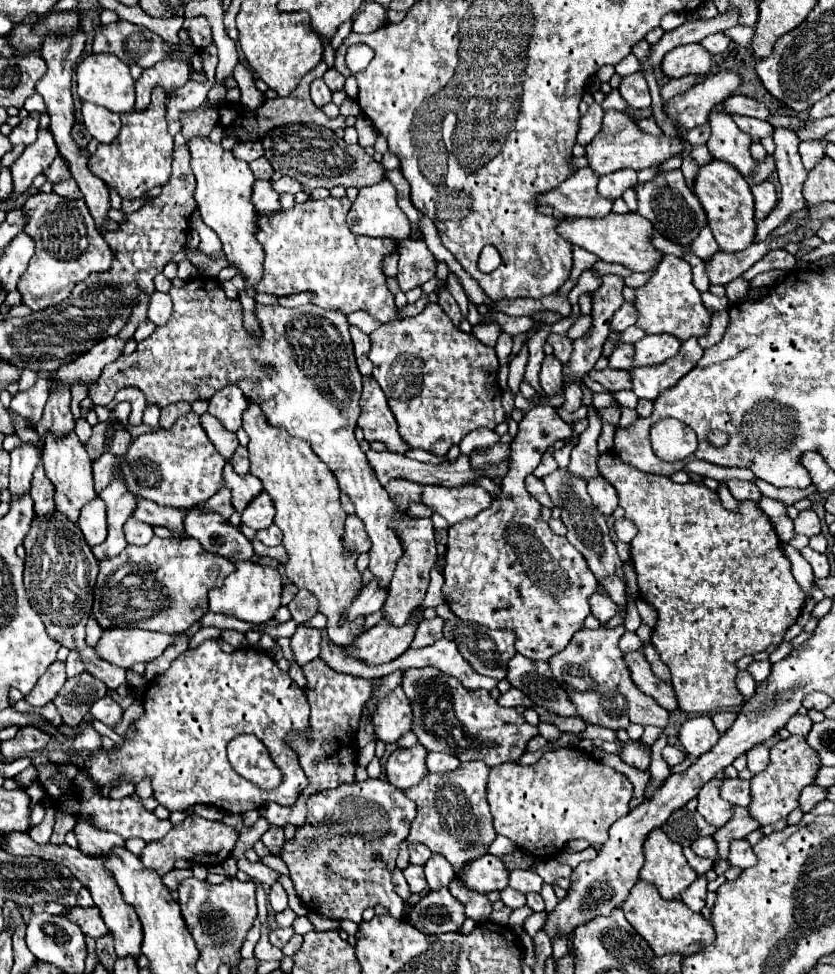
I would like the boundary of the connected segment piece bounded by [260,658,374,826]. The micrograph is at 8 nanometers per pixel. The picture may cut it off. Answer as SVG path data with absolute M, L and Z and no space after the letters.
M322 658L310 660L306 666L302 666L304 676L308 680L306 688L306 698L310 704L310 742L302 736L292 734L292 748L300 756L300 766L306 772L310 784L302 790L298 800L292 806L278 806L278 804L266 804L260 808L260 814L268 818L272 826L284 826L284 824L294 824L302 826L306 820L306 798L310 794L322 792L322 790L332 790L340 782L354 782L354 770L356 770L356 744L340 744L340 736L346 740L348 734L354 734L358 730L358 720L362 714L364 702L372 696L374 684L370 680L350 676L350 674L338 674Z

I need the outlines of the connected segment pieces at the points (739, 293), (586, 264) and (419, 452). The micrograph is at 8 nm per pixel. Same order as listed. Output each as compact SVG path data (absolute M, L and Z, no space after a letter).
M736 278L732 280L730 284L726 284L726 298L734 304L738 300L742 300L748 292L748 280L742 280L742 278Z
M574 246L574 268L572 268L572 272L570 272L570 280L576 282L576 280L580 278L580 274L584 272L584 268L590 268L596 260L598 260L598 258L596 258L594 254L590 254L588 250Z
M410 449L405 453L405 456L414 460L418 460L424 463L442 464L444 460L447 460L446 456L436 456L428 451L422 449Z

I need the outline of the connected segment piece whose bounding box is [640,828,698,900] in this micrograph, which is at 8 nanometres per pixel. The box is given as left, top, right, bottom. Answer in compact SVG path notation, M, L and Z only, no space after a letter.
M660 828L648 834L644 842L644 866L640 870L640 880L654 884L664 900L672 900L682 894L698 874L690 868L682 846L674 844Z

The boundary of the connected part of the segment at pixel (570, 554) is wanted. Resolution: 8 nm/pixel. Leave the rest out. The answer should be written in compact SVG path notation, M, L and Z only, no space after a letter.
M542 404L530 410L518 428L518 434L510 444L510 470L502 482L502 494L492 500L490 508L482 510L474 518L468 518L466 522L450 526L448 530L442 594L458 618L472 620L496 630L510 630L516 634L516 650L520 654L530 660L548 660L568 646L574 632L584 628L584 620L590 614L588 598L598 590L598 580L590 572L582 554L574 550L566 536L556 536L542 520L542 504L524 486L524 478L534 472L542 460L542 454L556 440L568 440L572 436L572 426L558 418L556 408Z

